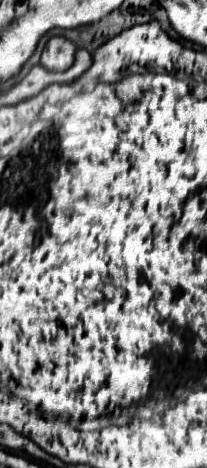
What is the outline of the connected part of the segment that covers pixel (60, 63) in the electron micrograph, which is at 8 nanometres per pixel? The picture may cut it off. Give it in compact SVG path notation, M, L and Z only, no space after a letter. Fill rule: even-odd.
M52 36L40 56L40 64L48 70L66 70L74 62L76 46L64 36Z

